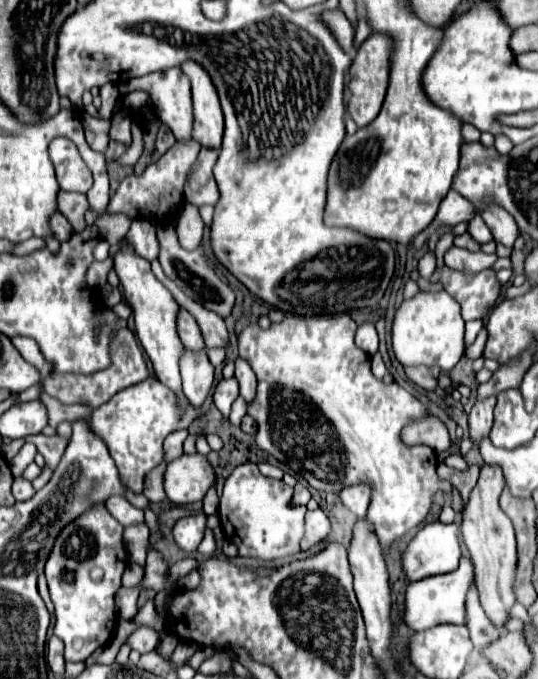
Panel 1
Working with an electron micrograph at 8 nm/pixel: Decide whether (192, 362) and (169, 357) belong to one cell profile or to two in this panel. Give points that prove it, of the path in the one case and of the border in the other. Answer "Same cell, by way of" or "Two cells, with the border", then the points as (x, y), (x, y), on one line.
Two cells, with the border (184, 348), (182, 358), (179, 361), (179, 367), (183, 381), (183, 393), (191, 402), (190, 406)

